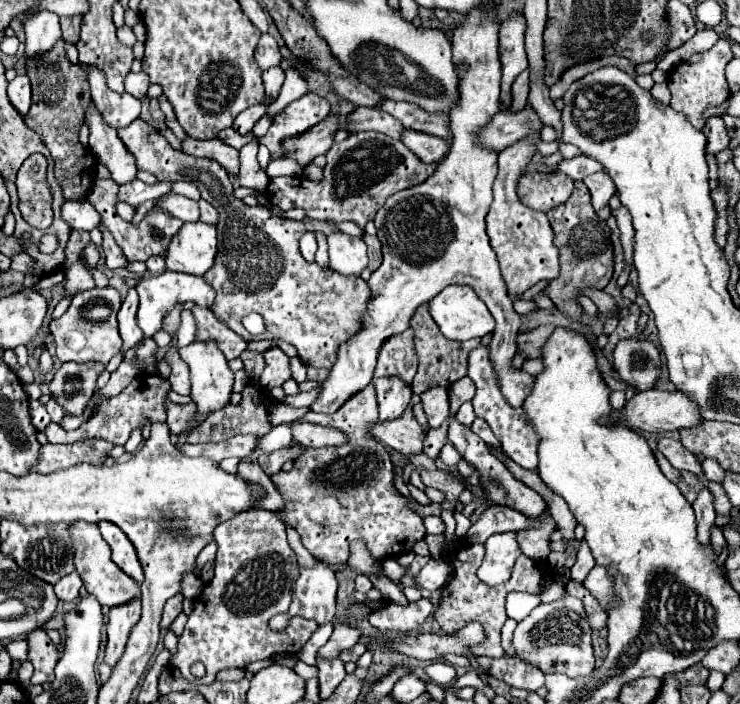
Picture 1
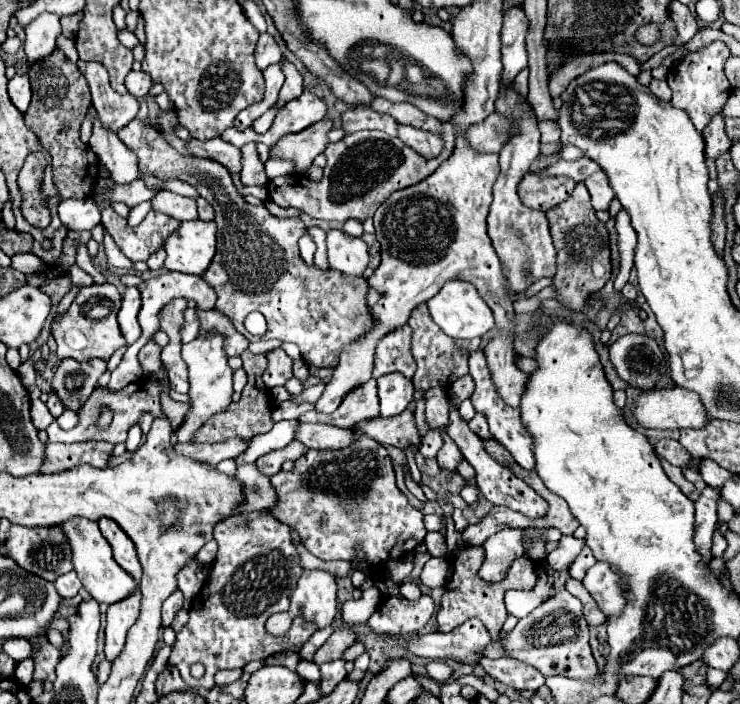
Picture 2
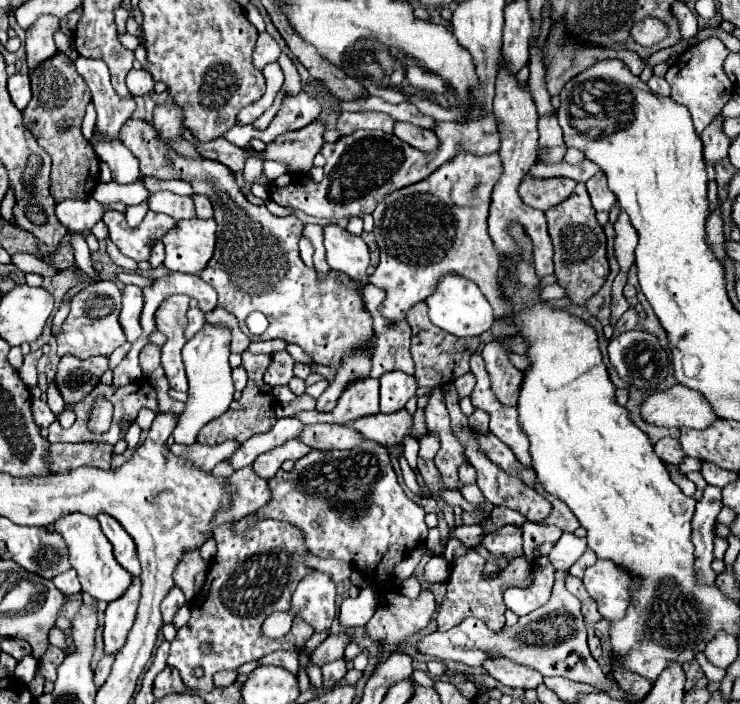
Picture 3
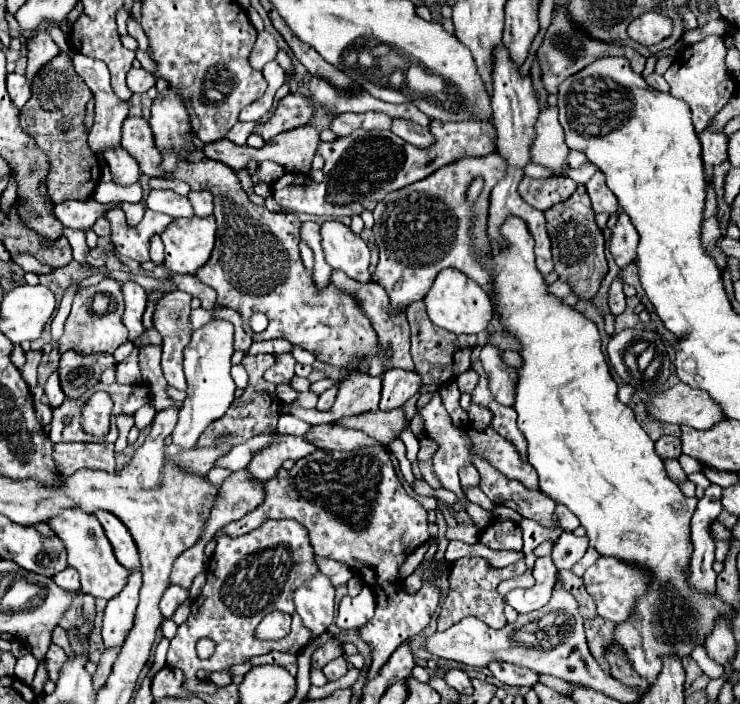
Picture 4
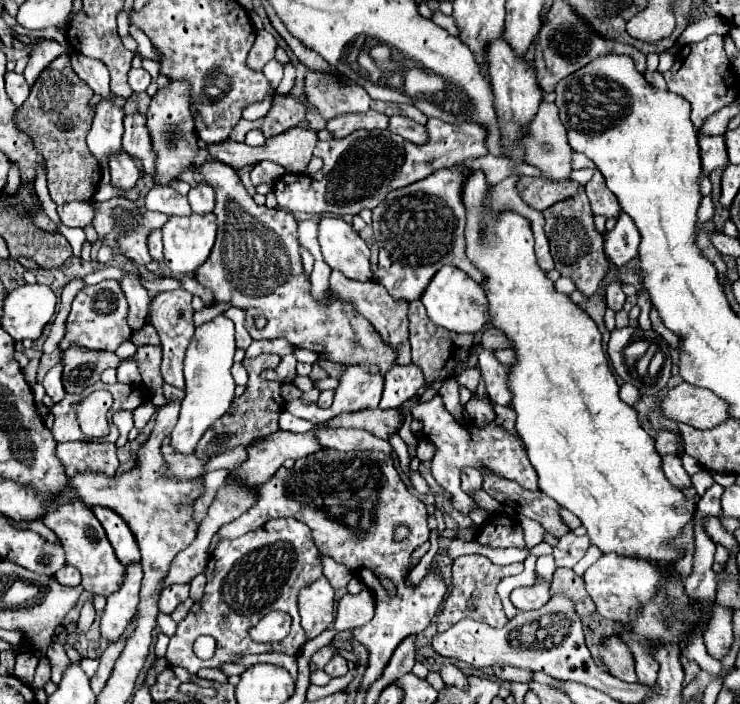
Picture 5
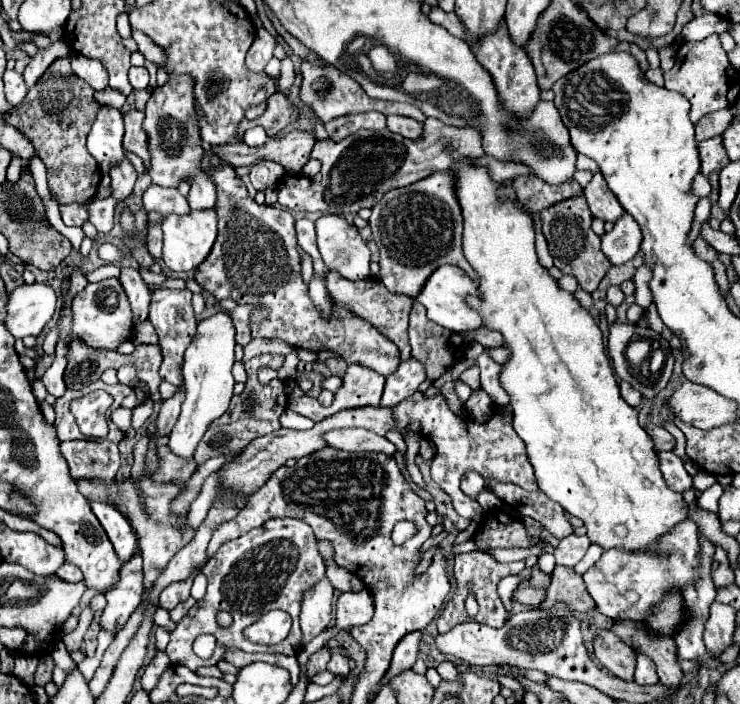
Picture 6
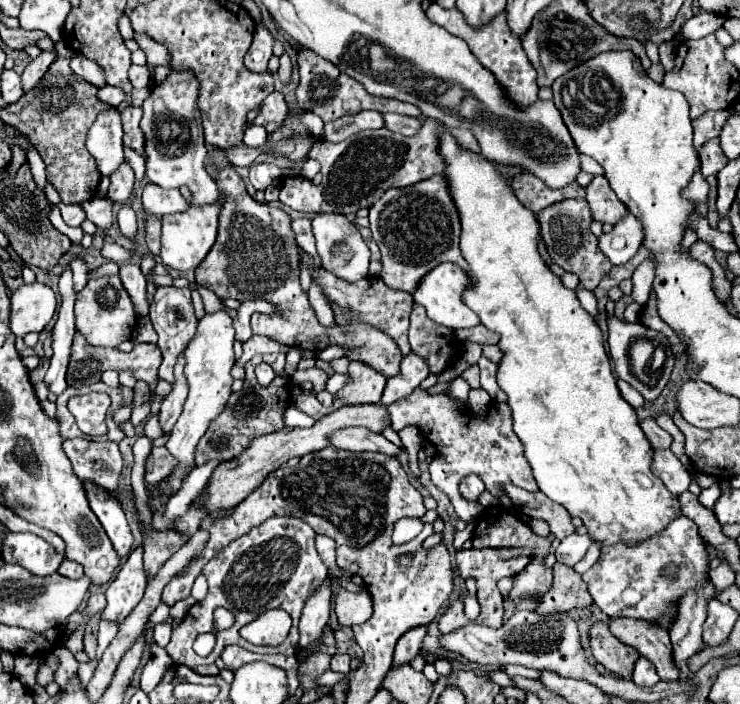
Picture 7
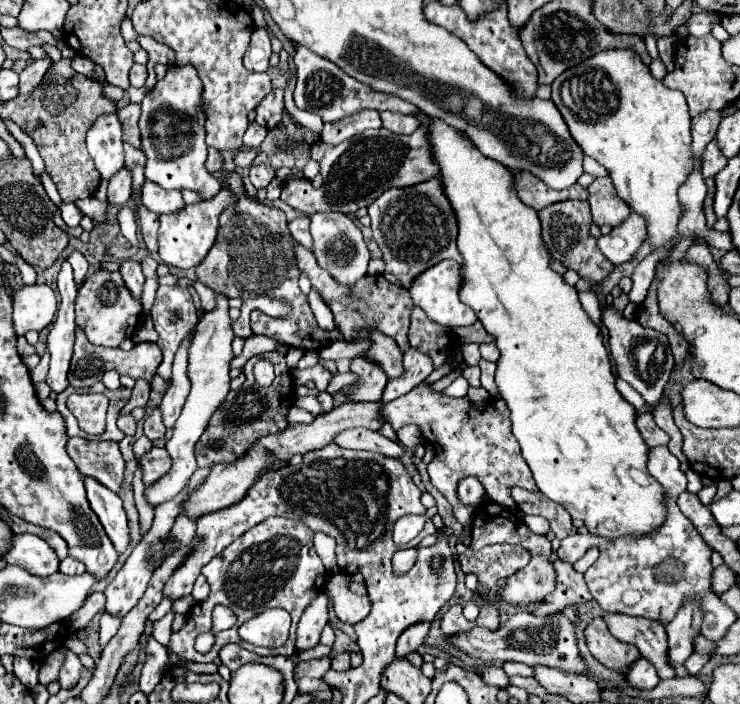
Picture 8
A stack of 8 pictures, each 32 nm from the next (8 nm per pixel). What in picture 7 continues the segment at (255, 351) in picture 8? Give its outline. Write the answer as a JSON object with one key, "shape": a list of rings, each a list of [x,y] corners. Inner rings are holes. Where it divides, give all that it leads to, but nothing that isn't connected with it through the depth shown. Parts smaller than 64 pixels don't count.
{"shape":[[[252,336],[252,340],[244,344],[244,354],[238,360],[238,364],[244,366],[254,354],[266,354],[266,352],[282,352],[282,354],[286,354],[286,352],[290,352],[290,346],[280,344],[280,342],[276,342],[272,338],[266,338],[266,336]]]}

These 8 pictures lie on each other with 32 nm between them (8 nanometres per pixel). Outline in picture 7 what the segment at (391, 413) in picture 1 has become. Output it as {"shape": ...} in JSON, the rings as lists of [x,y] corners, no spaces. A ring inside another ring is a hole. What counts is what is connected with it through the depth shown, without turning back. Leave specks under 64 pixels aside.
{"shape":[[[410,352],[402,364],[400,364],[400,372],[398,376],[392,376],[388,378],[386,382],[386,388],[384,388],[384,394],[382,394],[382,404],[384,406],[390,406],[406,396],[410,396],[418,386],[420,382],[428,376],[428,364],[424,358],[416,356],[414,352]]]}

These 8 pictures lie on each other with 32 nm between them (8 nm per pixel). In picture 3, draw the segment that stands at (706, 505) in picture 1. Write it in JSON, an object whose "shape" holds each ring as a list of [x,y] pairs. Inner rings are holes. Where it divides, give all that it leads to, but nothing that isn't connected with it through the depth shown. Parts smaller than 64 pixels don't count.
{"shape":[[[706,486],[704,496],[696,502],[696,514],[692,520],[692,542],[696,546],[696,564],[698,568],[698,580],[700,584],[714,584],[714,570],[710,568],[710,562],[714,560],[712,554],[712,540],[714,540],[714,526],[716,516],[720,512],[720,488]]]}

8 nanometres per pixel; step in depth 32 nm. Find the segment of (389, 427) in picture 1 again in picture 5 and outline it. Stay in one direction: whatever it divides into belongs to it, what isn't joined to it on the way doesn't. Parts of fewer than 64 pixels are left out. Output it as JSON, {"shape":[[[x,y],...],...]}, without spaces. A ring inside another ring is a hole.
{"shape":[[[360,410],[352,414],[344,414],[338,418],[332,418],[324,426],[330,428],[362,428],[382,440],[388,440],[392,434],[396,434],[402,426],[402,412],[396,410]]]}

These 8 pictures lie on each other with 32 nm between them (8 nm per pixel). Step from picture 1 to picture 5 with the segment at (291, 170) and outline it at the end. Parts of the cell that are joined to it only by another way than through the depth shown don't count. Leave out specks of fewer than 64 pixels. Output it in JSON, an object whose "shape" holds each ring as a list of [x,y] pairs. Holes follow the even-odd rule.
{"shape":[[[260,162],[252,168],[250,172],[250,178],[252,178],[252,184],[254,186],[260,186],[260,184],[268,184],[268,186],[274,186],[276,180],[284,174],[286,170],[278,164],[272,164],[272,162]]]}

